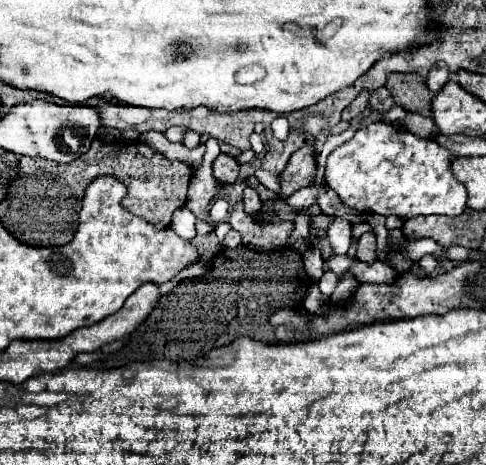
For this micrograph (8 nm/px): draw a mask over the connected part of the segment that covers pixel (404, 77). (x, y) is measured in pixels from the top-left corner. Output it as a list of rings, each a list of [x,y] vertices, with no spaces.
[[[390,73],[386,81],[386,89],[394,97],[394,103],[404,107],[406,111],[414,111],[420,115],[430,115],[430,91],[424,79],[416,73]]]

